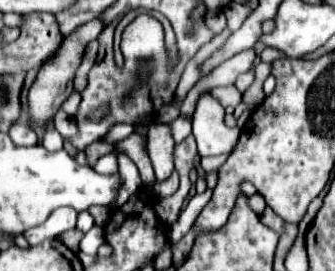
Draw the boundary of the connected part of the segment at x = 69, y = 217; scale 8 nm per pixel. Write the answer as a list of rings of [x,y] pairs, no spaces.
[[[58,208],[58,210],[54,210],[54,212],[46,218],[44,224],[26,230],[24,236],[26,236],[26,240],[28,240],[30,246],[34,246],[34,244],[38,244],[38,242],[42,242],[42,240],[46,240],[46,238],[58,238],[60,234],[64,234],[64,232],[68,232],[68,230],[74,230],[74,226],[76,226],[76,216],[78,216],[76,210]]]

